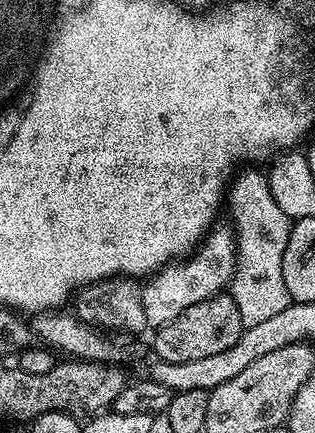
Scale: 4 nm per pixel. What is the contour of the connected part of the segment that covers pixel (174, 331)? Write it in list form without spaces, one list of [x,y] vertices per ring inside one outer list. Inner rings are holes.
[[[221,294],[214,298],[206,298],[206,302],[194,302],[190,310],[182,310],[174,322],[166,322],[155,329],[150,348],[156,360],[166,362],[195,362],[198,358],[207,358],[210,354],[219,354],[222,350],[230,350],[234,342],[244,333],[245,326],[238,312],[238,306],[230,294]]]

